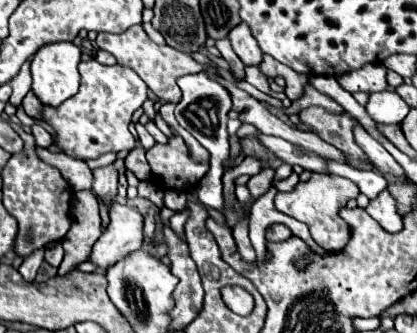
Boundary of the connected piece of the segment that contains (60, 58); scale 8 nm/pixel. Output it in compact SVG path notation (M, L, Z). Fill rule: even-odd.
M67 42L43 46L33 56L33 60L31 60L31 74L33 74L31 90L43 106L59 106L67 98L77 94L77 90L79 90L79 70L77 70L79 60L81 60L81 50L75 44L67 44Z

